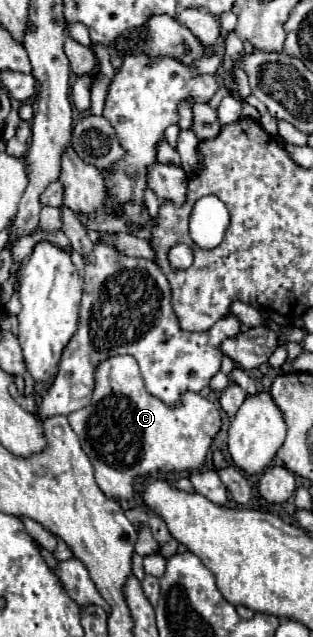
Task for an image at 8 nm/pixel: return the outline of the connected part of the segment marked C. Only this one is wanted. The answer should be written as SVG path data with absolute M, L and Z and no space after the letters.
M114 355L104 359L96 367L94 379L96 387L90 405L70 413L68 421L74 433L80 437L84 453L90 457L94 465L98 487L108 497L132 499L134 495L132 481L136 475L148 475L156 471L188 471L188 469L194 471L204 463L210 443L214 435L220 431L220 409L214 403L200 397L198 393L184 391L180 395L180 405L168 407L164 401L146 391L138 363L130 355Z

